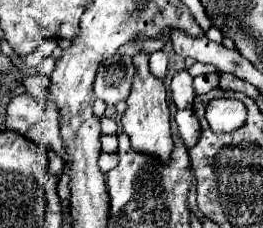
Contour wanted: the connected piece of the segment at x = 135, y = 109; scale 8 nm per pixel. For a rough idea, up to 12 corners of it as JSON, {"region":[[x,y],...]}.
{"region":[[148,55],[132,57],[136,75],[122,131],[136,151],[170,159],[170,111]]}

